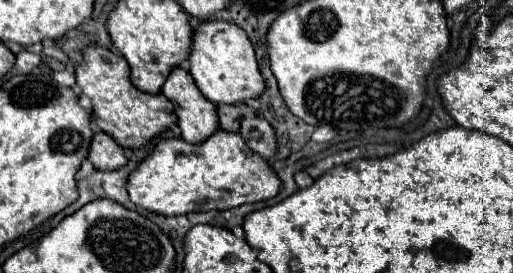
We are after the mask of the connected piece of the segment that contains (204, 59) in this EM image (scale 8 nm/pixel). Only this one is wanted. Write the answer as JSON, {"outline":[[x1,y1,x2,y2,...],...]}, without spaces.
{"outline":[[204,22,194,32,194,46,188,64,198,88,214,104,240,104,250,98,258,98,266,90,250,38,244,34,244,30,230,22]]}

